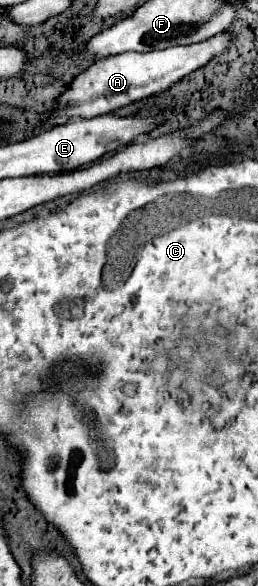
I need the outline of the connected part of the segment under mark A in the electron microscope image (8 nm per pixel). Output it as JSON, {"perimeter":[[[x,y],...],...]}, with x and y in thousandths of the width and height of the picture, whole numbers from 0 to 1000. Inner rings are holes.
{"perimeter":[[[868,53],[853,60],[829,60],[822,67],[798,67],[783,73],[752,73],[752,77],[651,80],[651,84],[581,87],[581,90],[465,90],[450,97],[388,101],[279,138],[264,155],[233,166],[233,179],[202,193],[194,210],[248,213],[287,200],[318,200],[318,203],[388,200],[388,196],[411,196],[512,172],[620,159],[636,152],[651,152],[667,142],[721,131],[729,125],[791,114],[791,108],[806,108],[806,101],[829,101],[837,94],[853,94],[853,87],[868,87],[868,80],[884,80],[884,67],[899,67],[899,56]]]}

